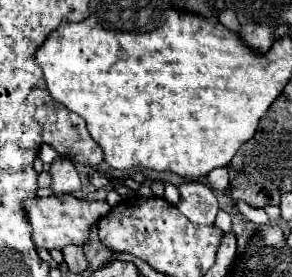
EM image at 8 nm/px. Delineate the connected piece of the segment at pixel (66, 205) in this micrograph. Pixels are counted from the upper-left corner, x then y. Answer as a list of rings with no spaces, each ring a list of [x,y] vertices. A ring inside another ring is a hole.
[[[51,195],[49,197],[32,197],[24,201],[24,211],[28,217],[28,223],[32,227],[32,241],[36,247],[44,249],[62,249],[70,243],[84,245],[88,241],[88,229],[92,223],[96,223],[102,215],[110,211],[110,205],[106,201],[84,201],[76,199],[72,195]]]

